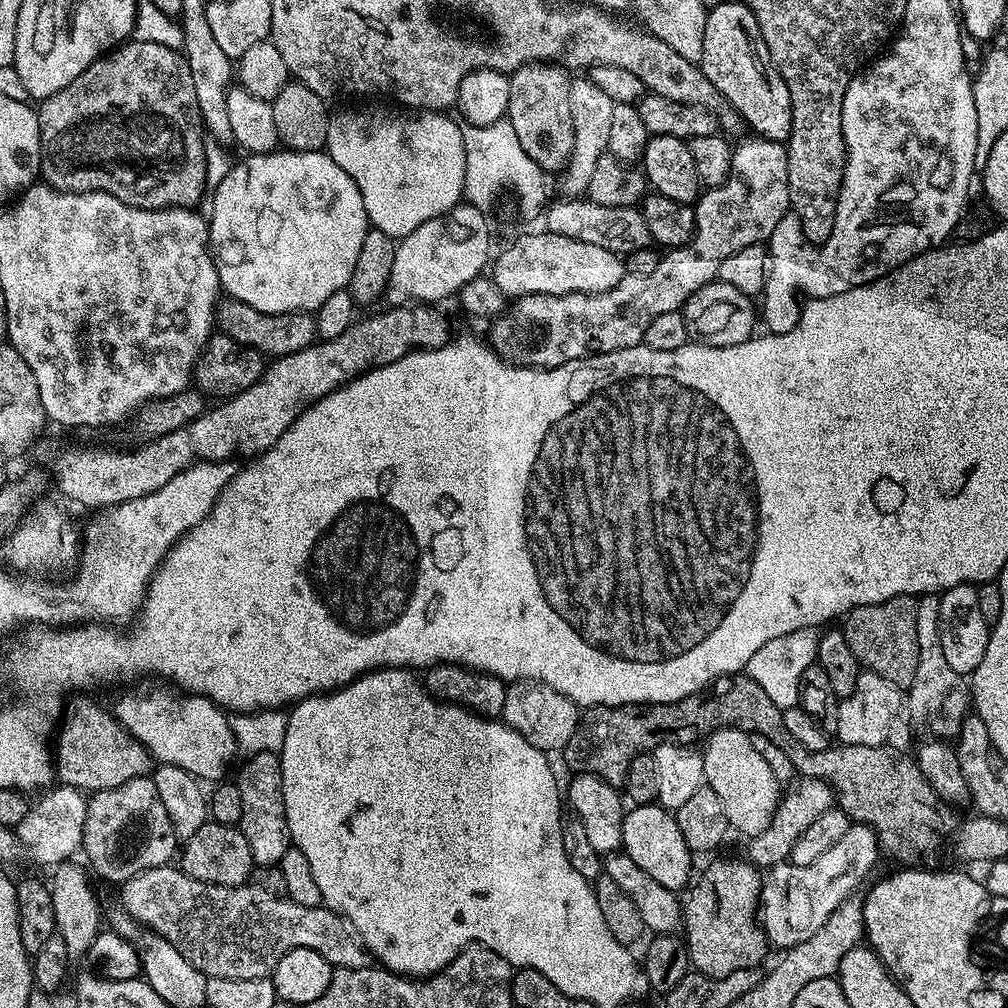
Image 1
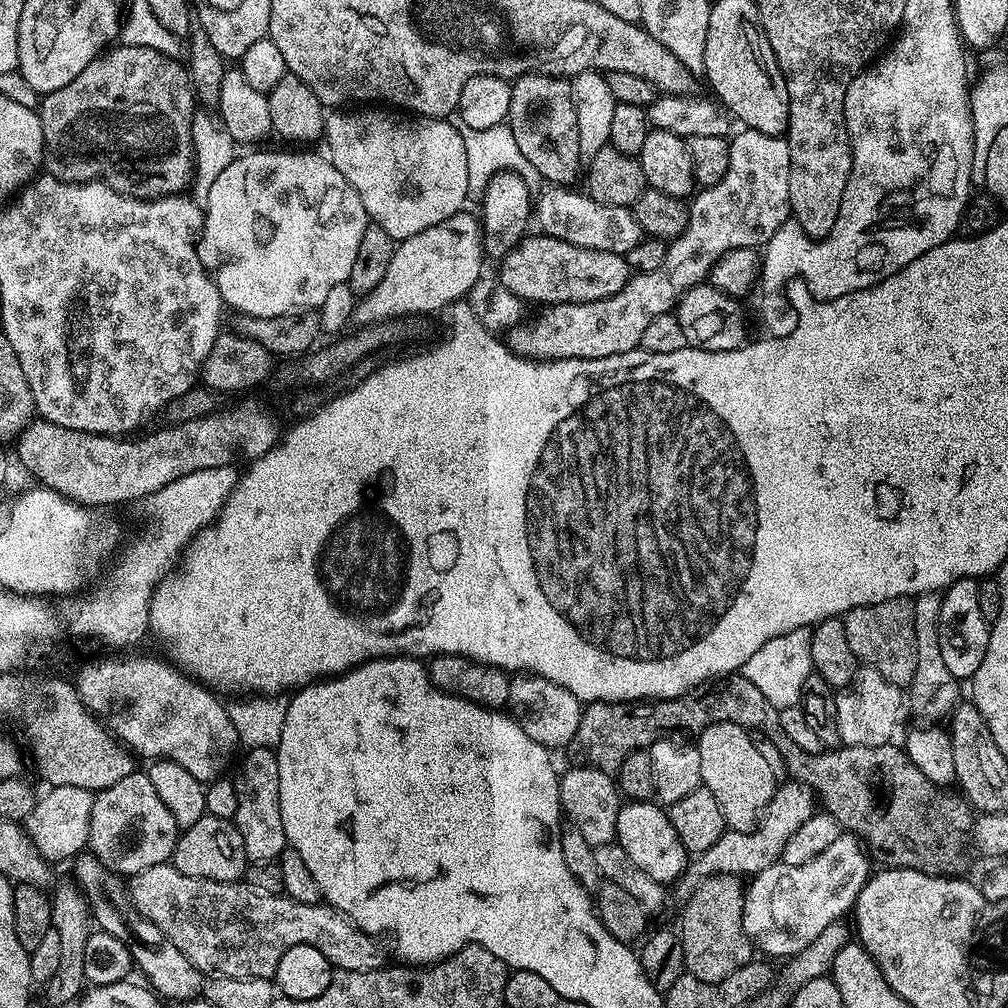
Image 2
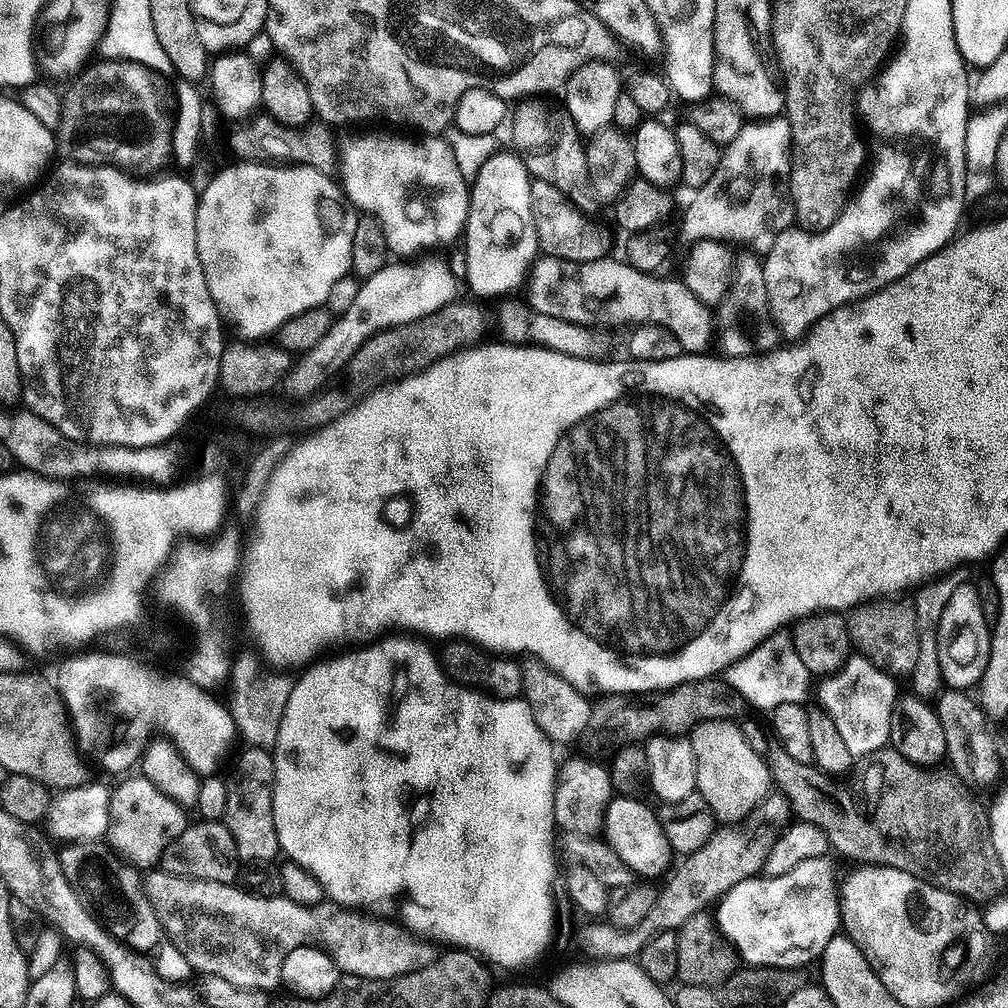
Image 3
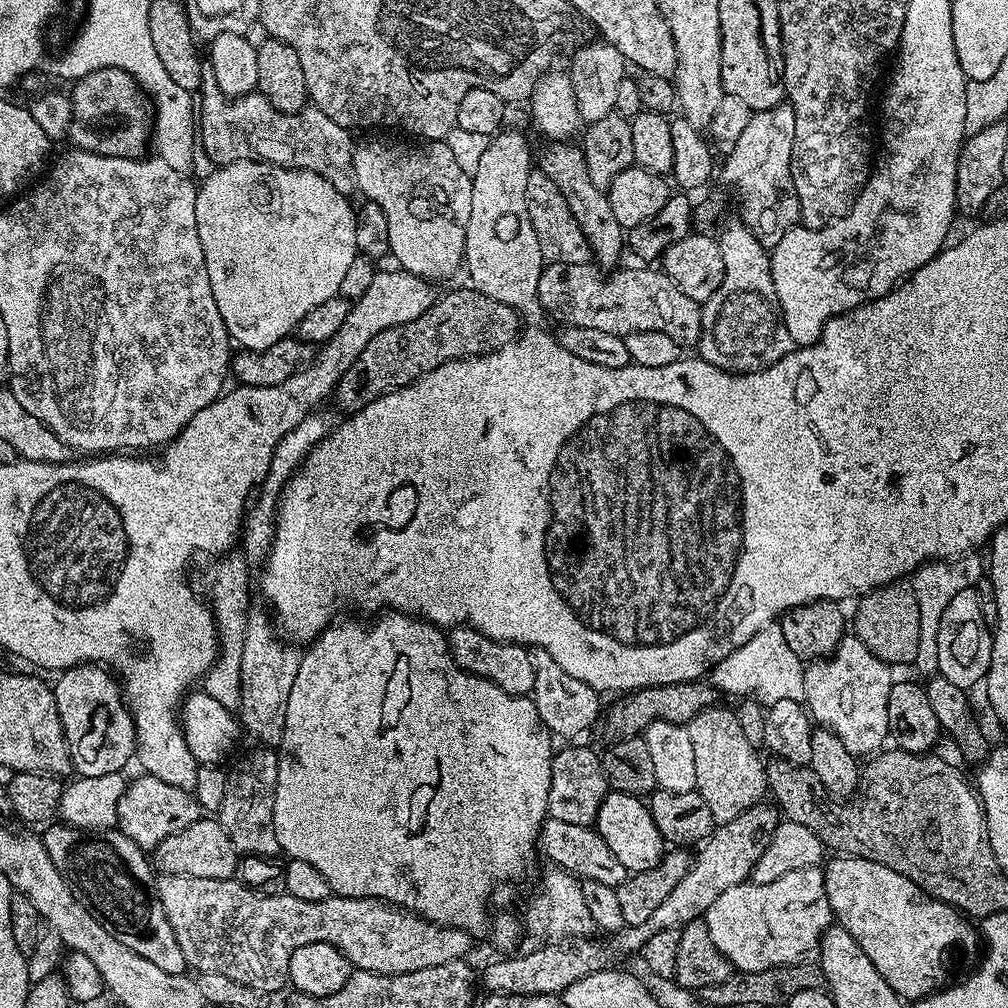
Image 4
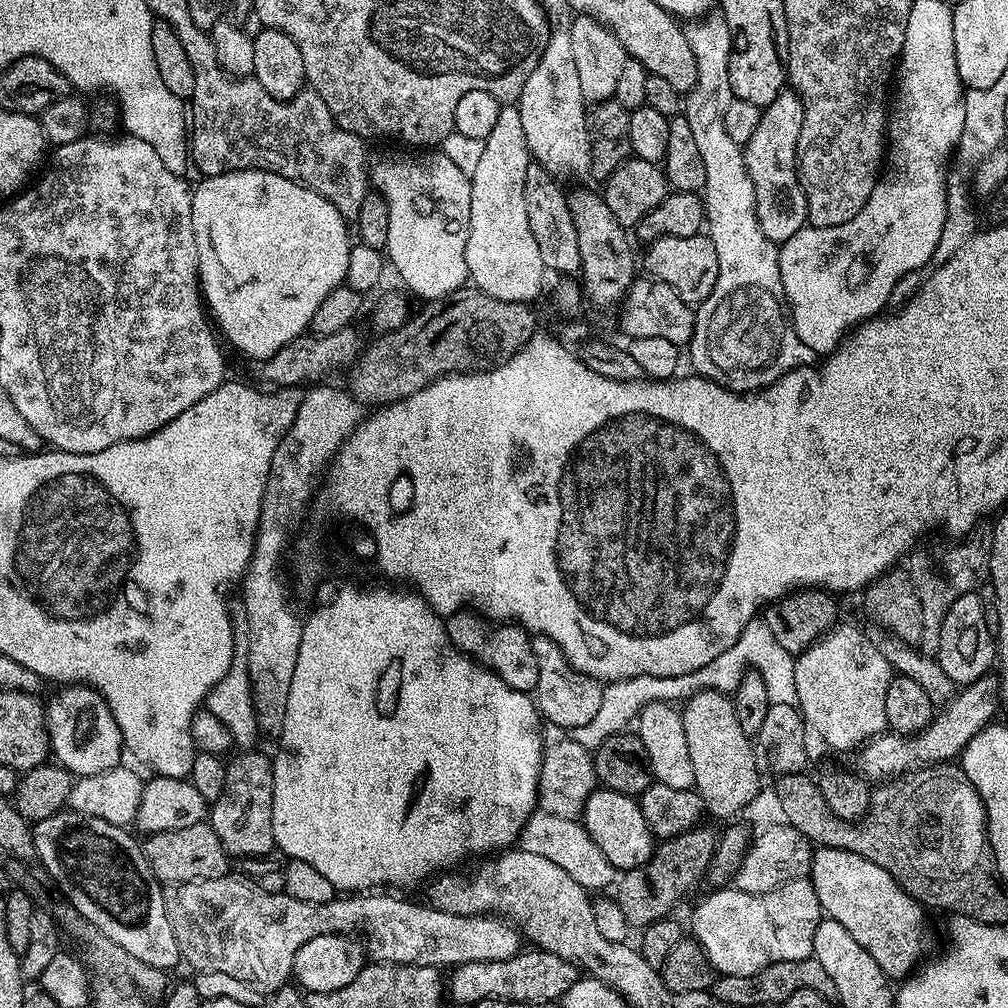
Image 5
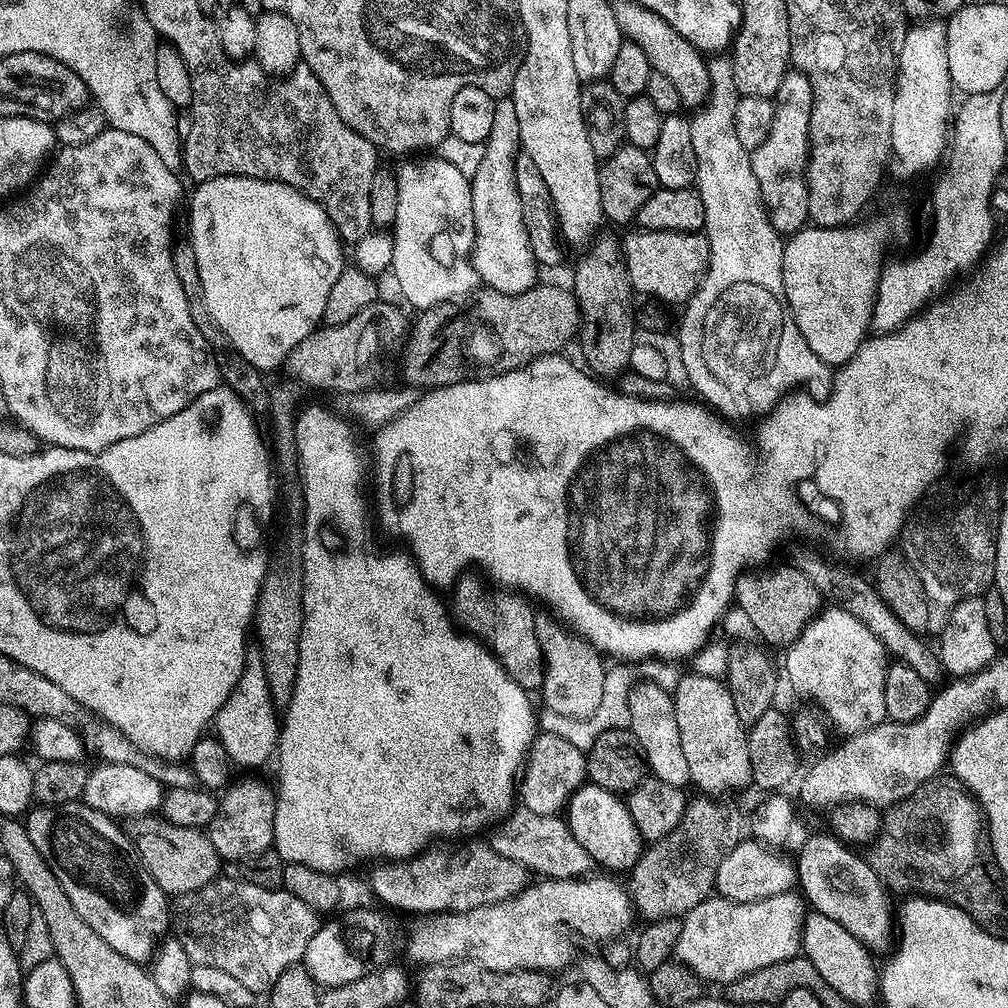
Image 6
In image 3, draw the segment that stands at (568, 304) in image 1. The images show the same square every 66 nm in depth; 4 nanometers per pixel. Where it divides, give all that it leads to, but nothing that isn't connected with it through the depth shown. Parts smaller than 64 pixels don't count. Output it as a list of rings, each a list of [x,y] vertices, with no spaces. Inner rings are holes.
[[[778,115],[770,120],[745,122],[738,130],[738,138],[734,138],[734,142],[723,145],[720,165],[714,178],[710,178],[706,186],[697,188],[691,193],[692,201],[685,206],[684,217],[680,220],[679,239],[681,236],[688,246],[695,246],[702,240],[718,240],[732,246],[745,244],[753,253],[767,254],[770,246],[774,246],[774,238],[778,238],[780,232],[785,232],[794,224],[790,194],[791,169],[792,131],[788,119]]]

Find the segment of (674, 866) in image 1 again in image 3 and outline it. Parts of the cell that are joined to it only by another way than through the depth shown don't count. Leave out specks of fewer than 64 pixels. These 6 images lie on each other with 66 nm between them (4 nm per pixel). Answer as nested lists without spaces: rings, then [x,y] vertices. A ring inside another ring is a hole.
[[[621,795],[612,799],[606,810],[602,836],[637,877],[663,877],[673,867],[674,853],[670,842],[666,842],[666,830],[662,830],[657,809],[644,802],[640,798]]]

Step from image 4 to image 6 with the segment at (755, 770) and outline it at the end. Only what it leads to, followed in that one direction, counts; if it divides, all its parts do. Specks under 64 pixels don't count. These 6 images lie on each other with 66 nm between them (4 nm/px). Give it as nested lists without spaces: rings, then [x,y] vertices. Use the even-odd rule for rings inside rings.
[[[695,674],[682,676],[676,683],[672,701],[674,718],[678,718],[678,734],[682,737],[682,751],[686,753],[686,762],[690,766],[690,778],[695,787],[700,787],[705,797],[724,798],[727,792],[736,792],[739,788],[752,784],[752,767],[746,727],[738,720],[734,710],[728,685],[723,679],[706,678]]]

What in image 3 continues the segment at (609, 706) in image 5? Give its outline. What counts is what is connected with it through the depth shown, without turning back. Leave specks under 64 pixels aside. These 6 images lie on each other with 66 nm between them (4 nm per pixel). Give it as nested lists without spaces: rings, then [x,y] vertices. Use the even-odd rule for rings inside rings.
[[[784,630],[770,634],[761,644],[754,646],[754,650],[750,650],[742,658],[738,658],[738,662],[725,668],[722,678],[742,694],[747,705],[752,707],[753,704],[754,707],[765,710],[782,706],[782,702],[804,704],[810,683],[806,665],[798,656],[791,635]]]

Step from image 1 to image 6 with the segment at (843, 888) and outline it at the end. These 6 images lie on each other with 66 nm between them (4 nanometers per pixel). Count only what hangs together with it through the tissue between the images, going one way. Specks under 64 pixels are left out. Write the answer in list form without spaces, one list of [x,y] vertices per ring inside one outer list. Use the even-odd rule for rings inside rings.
[[[795,891],[741,904],[709,898],[680,920],[682,934],[674,956],[709,985],[727,986],[754,970],[762,970],[762,966],[770,966],[770,962],[797,955],[802,948],[805,915],[805,901]]]

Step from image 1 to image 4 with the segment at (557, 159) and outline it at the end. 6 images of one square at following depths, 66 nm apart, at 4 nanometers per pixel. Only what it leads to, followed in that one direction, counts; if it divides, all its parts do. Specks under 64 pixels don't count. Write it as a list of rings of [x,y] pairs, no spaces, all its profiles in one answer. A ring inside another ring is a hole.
[[[556,142],[551,145],[552,152],[544,152],[538,156],[538,168],[558,186],[562,198],[566,198],[566,206],[570,214],[578,222],[585,236],[592,245],[592,254],[595,263],[600,266],[616,266],[620,260],[620,251],[626,248],[626,230],[614,218],[614,210],[610,210],[608,193],[605,189],[594,186],[590,182],[590,174],[586,170],[586,158],[579,147],[576,148],[572,142]]]

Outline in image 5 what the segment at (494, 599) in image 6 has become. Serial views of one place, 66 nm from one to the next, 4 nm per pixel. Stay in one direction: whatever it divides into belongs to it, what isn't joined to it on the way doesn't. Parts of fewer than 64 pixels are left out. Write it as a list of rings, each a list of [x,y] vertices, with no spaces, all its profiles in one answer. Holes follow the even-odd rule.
[[[461,610],[447,617],[444,620],[444,625],[450,642],[459,652],[464,652],[471,656],[482,667],[489,668],[495,676],[502,678],[502,682],[506,682],[506,686],[510,686],[519,692],[535,693],[538,686],[538,658],[534,658],[532,636],[521,628],[519,624],[515,622],[500,622],[494,626],[493,621],[485,618],[475,610]]]

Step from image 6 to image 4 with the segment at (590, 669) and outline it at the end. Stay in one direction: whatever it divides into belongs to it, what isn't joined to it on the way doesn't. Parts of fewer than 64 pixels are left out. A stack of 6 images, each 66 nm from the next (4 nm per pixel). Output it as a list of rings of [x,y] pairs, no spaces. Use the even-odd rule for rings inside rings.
[[[532,648],[530,651],[530,666],[534,668],[534,684],[530,693],[532,704],[536,707],[536,713],[545,729],[553,737],[559,736],[576,736],[579,732],[584,732],[596,719],[601,719],[602,708],[600,712],[601,693],[596,689],[586,686],[586,682],[582,682],[578,678],[570,678],[570,674],[566,674],[566,670],[562,670],[562,666],[558,666],[558,662],[554,662],[554,658],[545,648]]]

